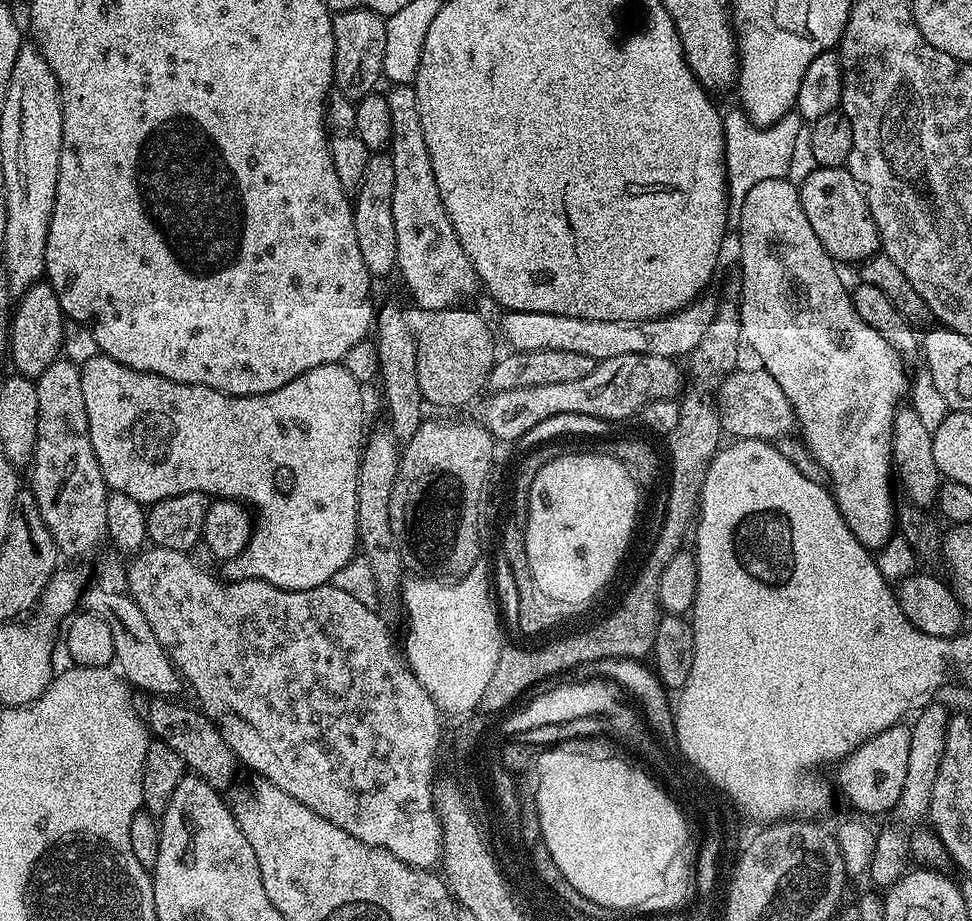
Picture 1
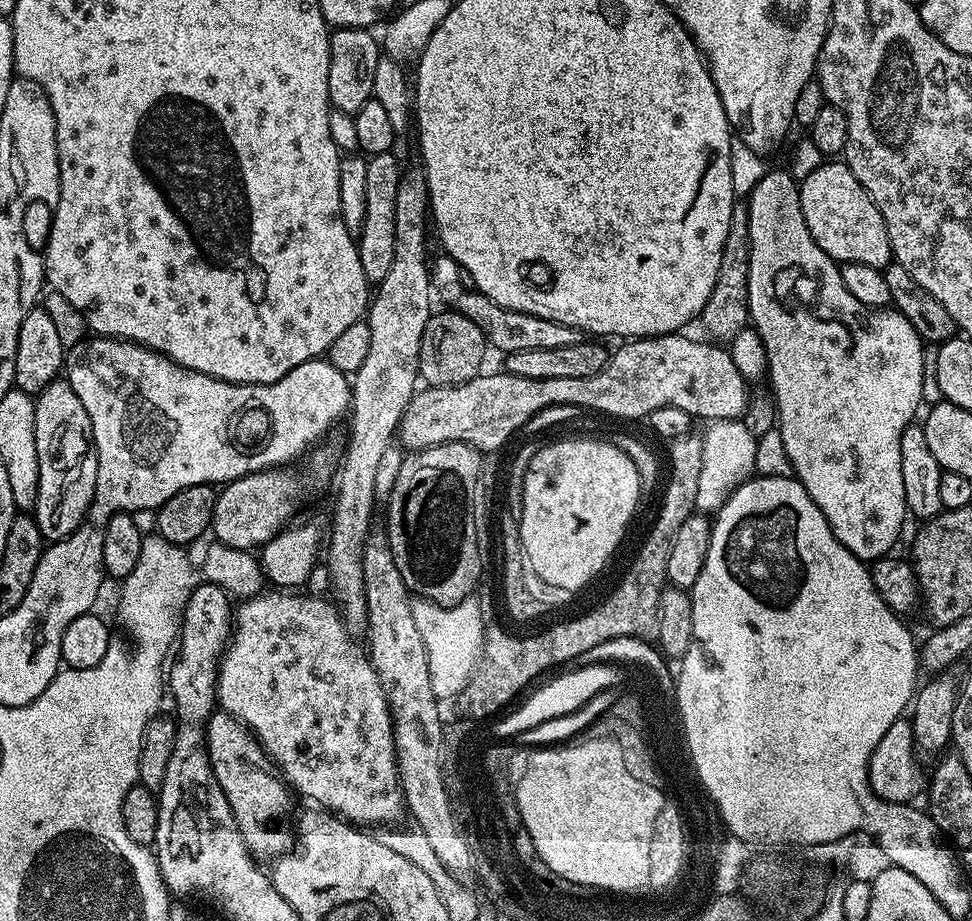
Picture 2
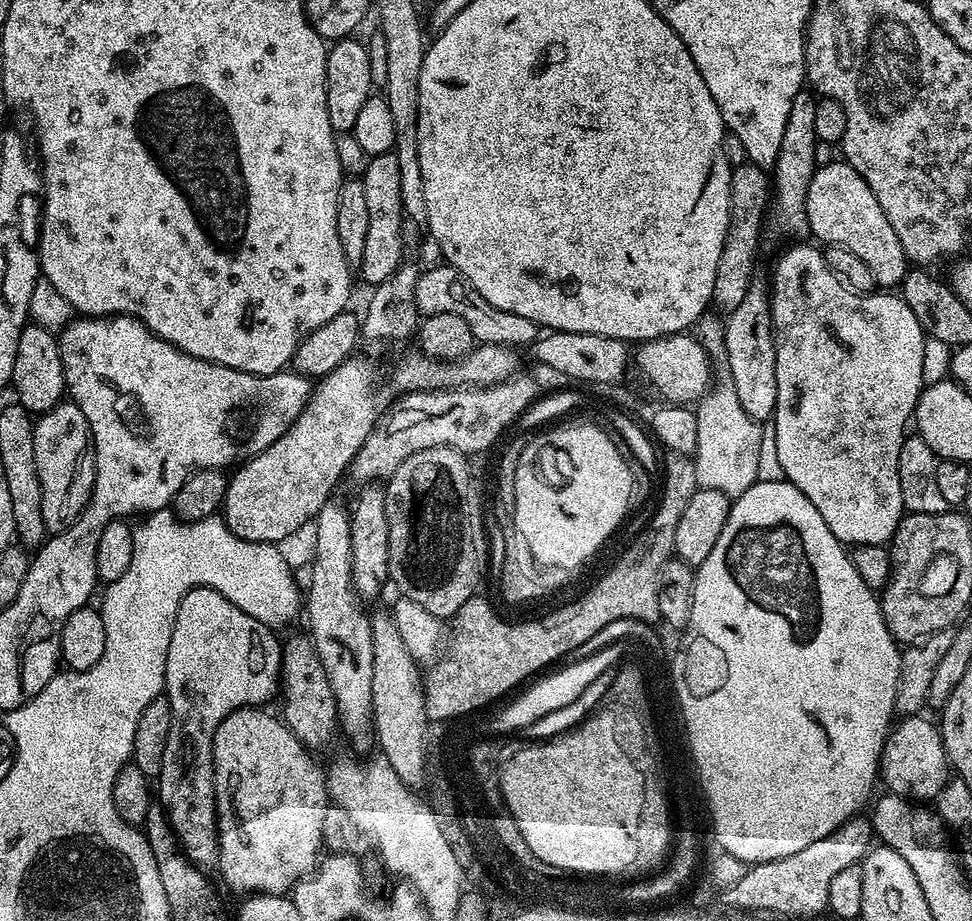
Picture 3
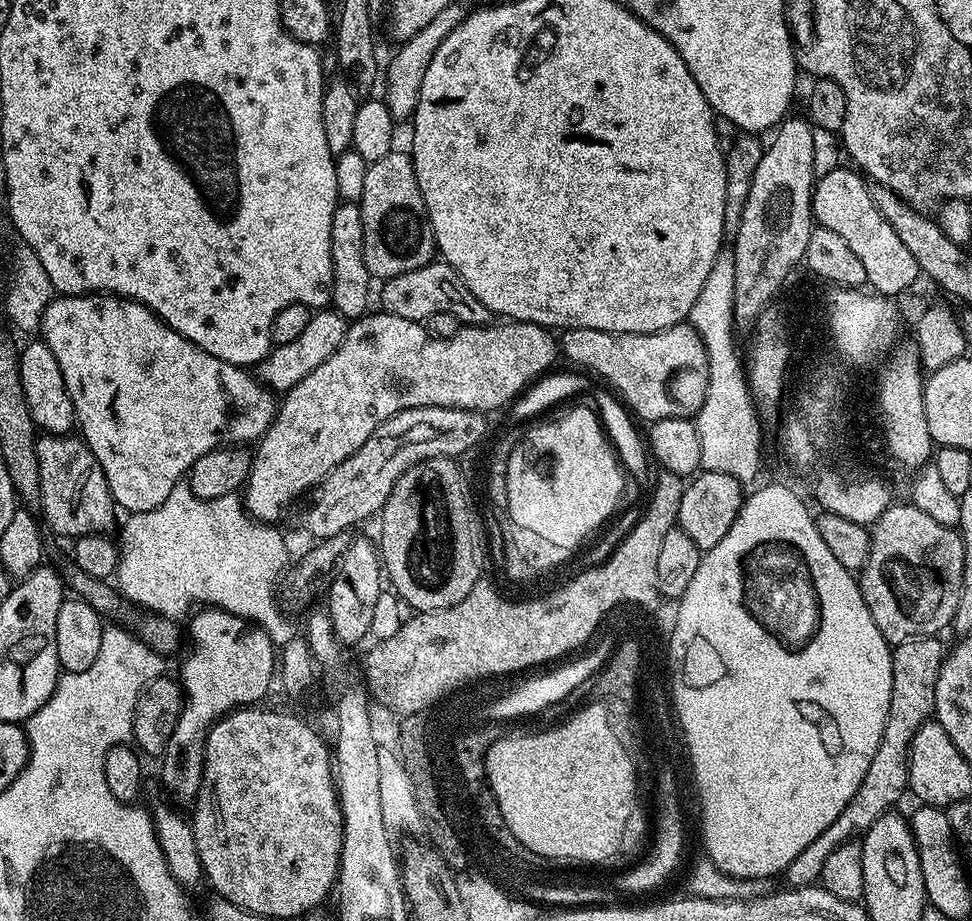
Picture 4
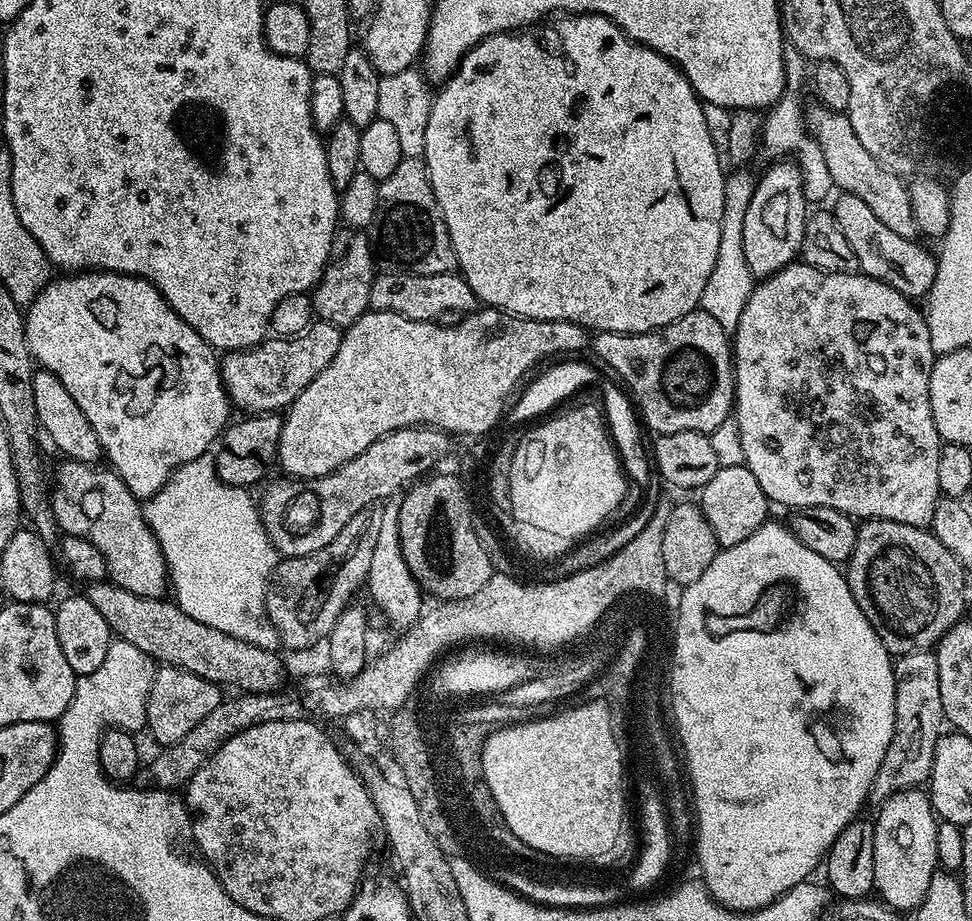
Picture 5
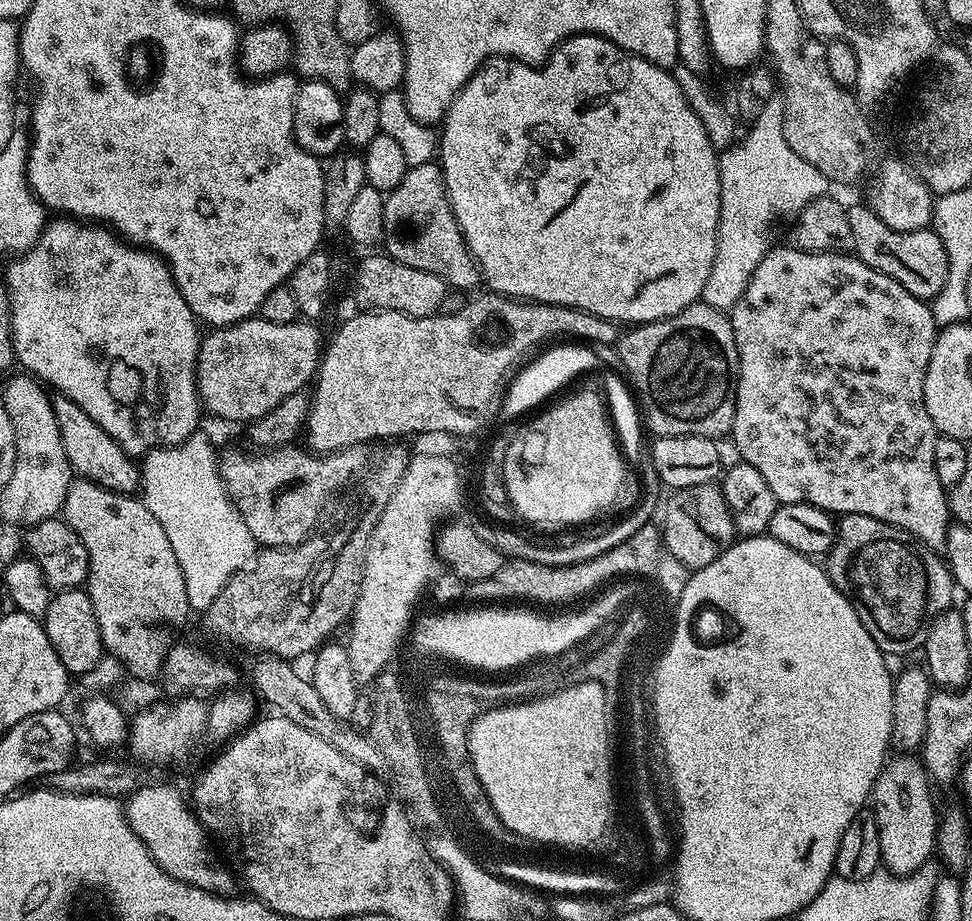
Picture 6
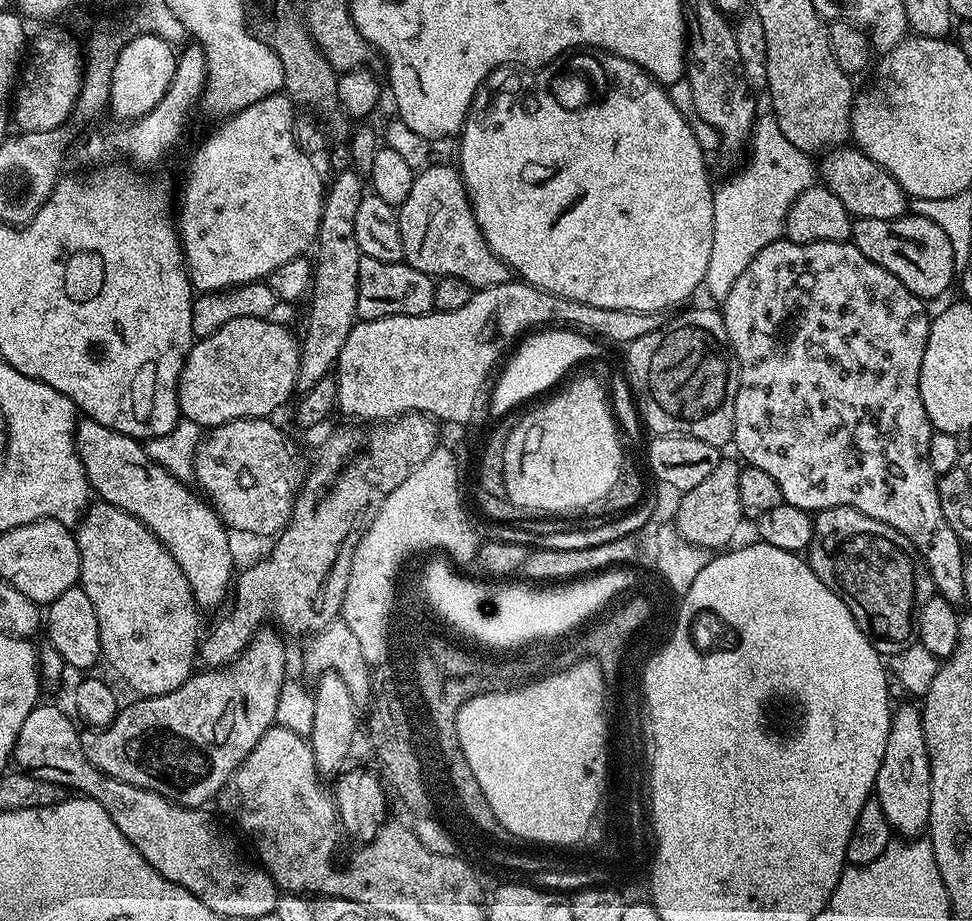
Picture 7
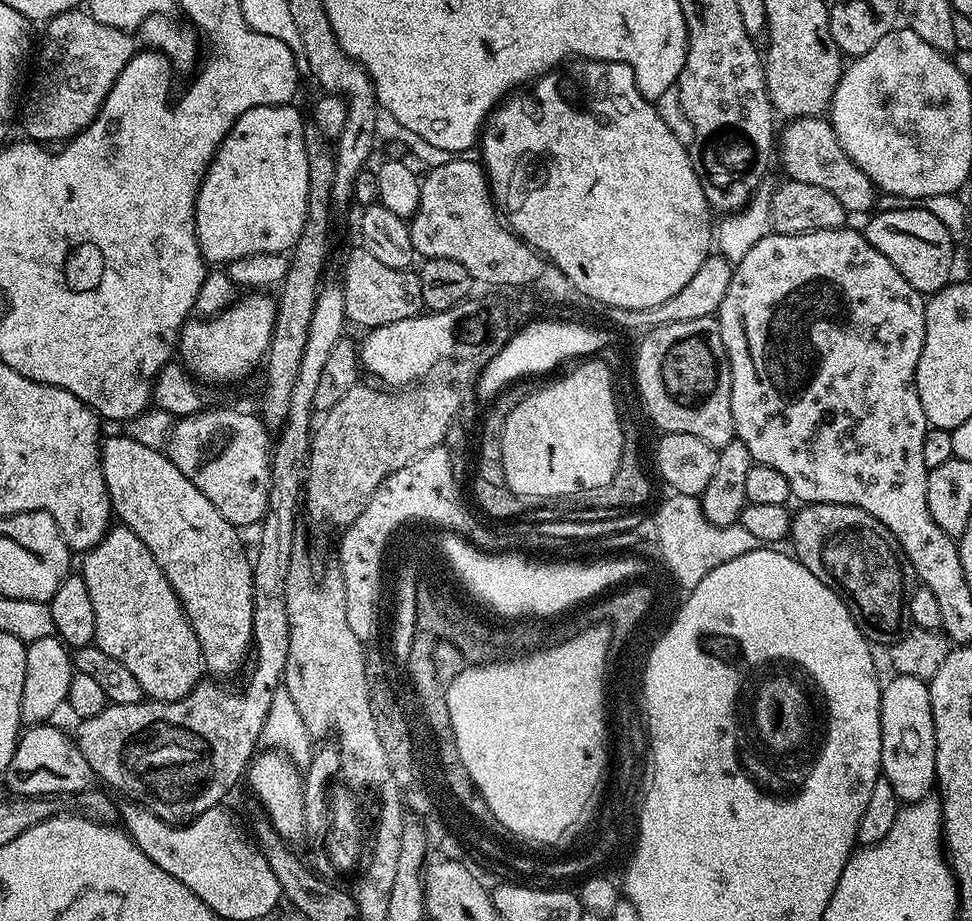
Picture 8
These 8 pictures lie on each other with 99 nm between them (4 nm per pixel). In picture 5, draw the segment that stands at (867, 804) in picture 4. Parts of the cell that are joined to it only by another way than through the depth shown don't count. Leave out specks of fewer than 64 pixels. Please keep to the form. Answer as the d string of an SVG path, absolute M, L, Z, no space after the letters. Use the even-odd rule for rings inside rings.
M932 650L905 652L895 661L894 678L894 738L886 746L886 758L878 766L878 774L872 779L871 803L879 806L895 792L915 788L927 781L932 773L934 750L949 731L948 719L944 717L942 694L938 690L938 666Z

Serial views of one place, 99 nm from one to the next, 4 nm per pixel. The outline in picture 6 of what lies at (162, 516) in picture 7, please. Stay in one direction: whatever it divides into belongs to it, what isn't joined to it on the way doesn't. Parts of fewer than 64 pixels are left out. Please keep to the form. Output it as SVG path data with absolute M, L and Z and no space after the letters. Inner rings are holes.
M56 394L51 397L51 402L58 418L63 445L66 446L66 458L72 464L73 473L77 477L90 479L111 492L135 493L142 484L141 465L124 451L117 440L110 438L110 434L106 434L102 426L95 424L86 410L79 408L70 398Z

